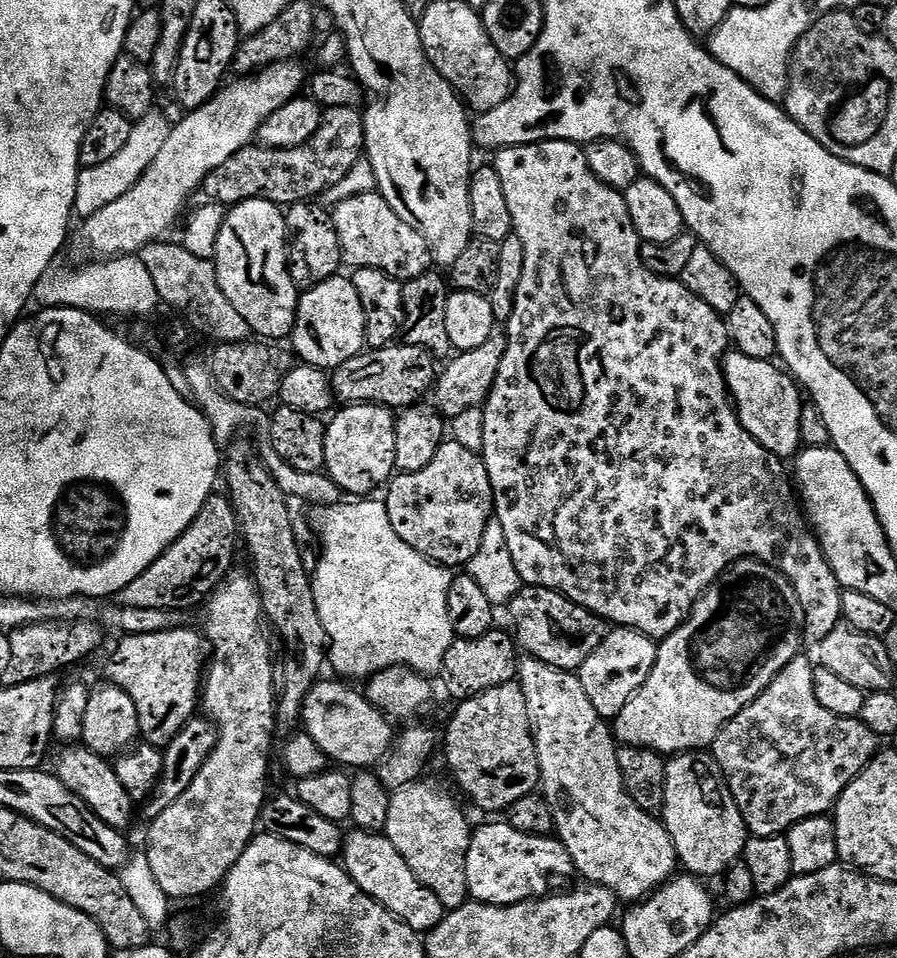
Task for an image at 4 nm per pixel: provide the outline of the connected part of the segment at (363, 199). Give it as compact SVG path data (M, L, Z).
M379 191L363 192L346 198L331 209L330 215L338 234L343 263L347 267L349 264L349 269L382 270L396 280L407 282L425 276L433 267L432 251L426 238L422 238L414 226L406 226L406 222L402 222L402 218L390 210L386 198L382 198Z

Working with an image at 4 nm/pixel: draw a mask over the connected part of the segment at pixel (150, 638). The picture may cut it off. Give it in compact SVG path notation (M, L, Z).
M191 627L158 634L125 635L108 664L107 679L117 684L138 706L138 722L143 743L161 750L178 735L198 712L202 673L206 664L206 644Z

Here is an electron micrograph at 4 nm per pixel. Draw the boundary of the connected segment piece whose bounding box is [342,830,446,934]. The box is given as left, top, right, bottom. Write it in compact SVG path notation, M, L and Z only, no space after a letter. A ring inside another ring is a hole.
M349 831L344 838L342 867L369 898L410 926L410 930L421 934L432 932L446 915L442 902L438 902L436 895L426 890L418 878L414 878L414 870L406 866L406 858L402 858L388 837L379 832Z

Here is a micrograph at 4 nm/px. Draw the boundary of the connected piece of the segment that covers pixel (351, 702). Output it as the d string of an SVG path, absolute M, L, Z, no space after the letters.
M336 678L331 679L321 679L305 698L302 713L303 731L310 738L314 738L314 742L318 744L318 750L322 750L328 756L329 761L336 763L337 760L340 763L337 765L348 770L375 769L376 765L388 755L394 743L394 731L392 732L391 726L388 725L389 717L372 705L363 691L355 692L351 688L353 687L351 683L341 682Z

